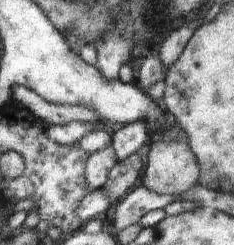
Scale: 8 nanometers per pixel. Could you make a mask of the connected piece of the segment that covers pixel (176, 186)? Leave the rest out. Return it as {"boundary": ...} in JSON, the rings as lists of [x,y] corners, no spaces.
{"boundary":[[[157,137],[150,141],[148,171],[144,183],[153,191],[163,195],[181,197],[184,193],[193,190],[200,184],[202,169],[193,146],[186,140],[167,140],[165,137]]]}

